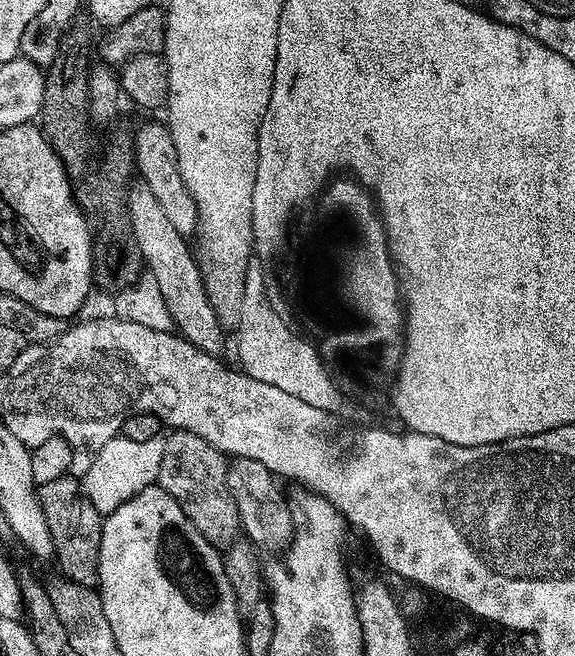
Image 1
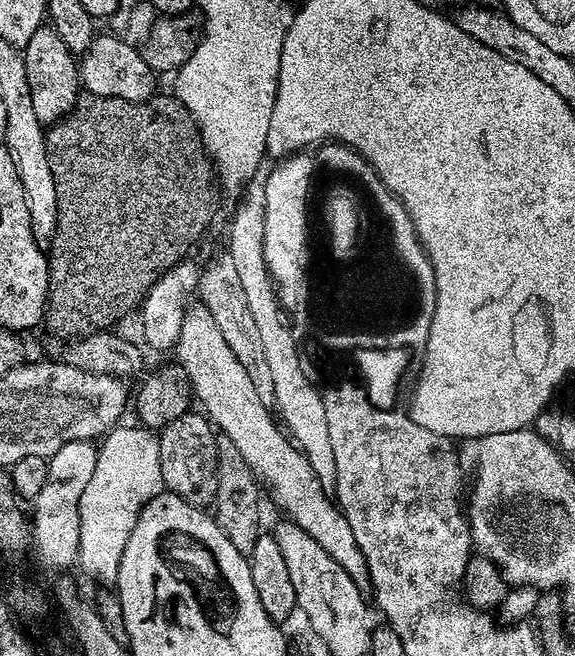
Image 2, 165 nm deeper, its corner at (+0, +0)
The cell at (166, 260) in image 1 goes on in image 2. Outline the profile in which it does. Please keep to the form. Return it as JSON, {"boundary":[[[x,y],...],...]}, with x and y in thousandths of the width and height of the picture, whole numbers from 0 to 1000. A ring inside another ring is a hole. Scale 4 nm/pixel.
{"boundary":[[[334,466],[320,477],[303,532],[304,543],[304,553],[323,570],[336,605],[344,611],[355,633],[369,642],[381,663],[400,668],[400,674],[414,680],[414,692],[428,698],[435,716],[463,745],[464,755],[468,750],[475,765],[501,785],[496,788],[532,808],[532,814],[539,814],[539,820],[546,820],[546,826],[553,826],[553,832],[560,832],[560,838],[567,838],[567,845],[574,845],[574,851],[581,851],[581,857],[588,857],[595,869],[602,869],[602,875],[619,892],[638,892],[637,851],[623,826],[616,826],[609,796],[602,796],[583,761],[560,747],[529,691],[483,651],[468,617],[449,607],[442,596],[442,582],[435,582],[421,555],[414,552],[414,546],[407,546],[400,527],[381,508],[365,473],[353,466]]]}

